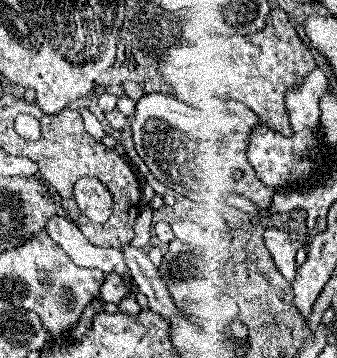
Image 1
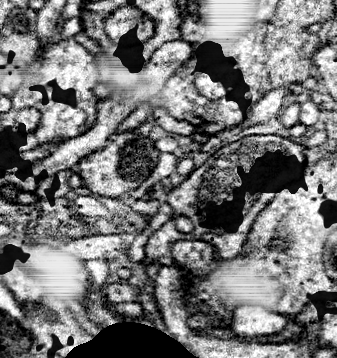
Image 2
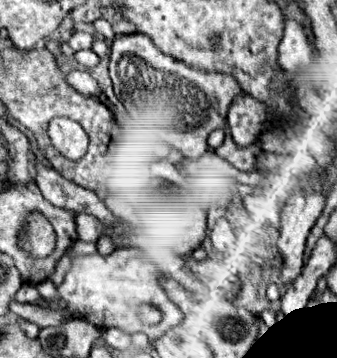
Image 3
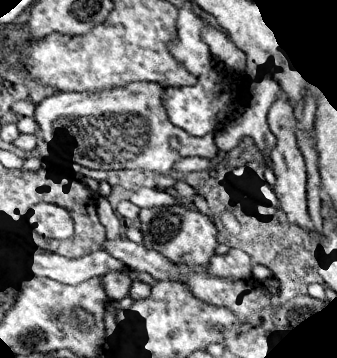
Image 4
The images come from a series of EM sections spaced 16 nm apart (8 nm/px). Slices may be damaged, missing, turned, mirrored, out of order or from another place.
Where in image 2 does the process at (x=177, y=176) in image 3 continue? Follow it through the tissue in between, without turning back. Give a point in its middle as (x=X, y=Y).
(x=166, y=165)

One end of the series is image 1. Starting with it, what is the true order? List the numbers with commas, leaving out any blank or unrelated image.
1, 4, 3, 2

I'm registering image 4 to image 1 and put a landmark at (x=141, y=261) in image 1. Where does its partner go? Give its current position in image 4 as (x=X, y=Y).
(x=124, y=247)

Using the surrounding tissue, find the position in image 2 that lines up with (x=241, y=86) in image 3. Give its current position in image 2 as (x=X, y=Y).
(x=229, y=260)

